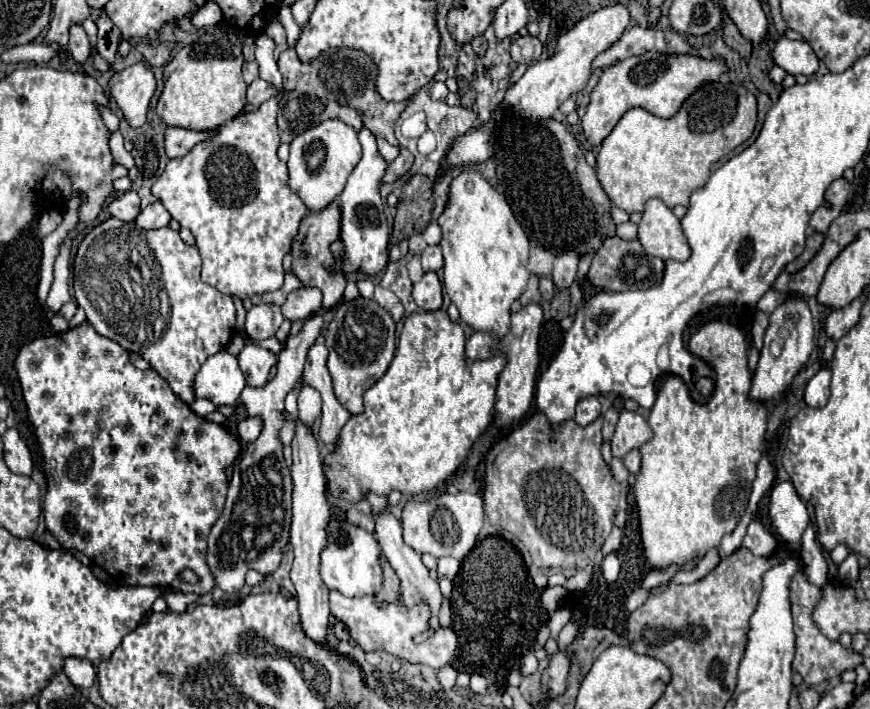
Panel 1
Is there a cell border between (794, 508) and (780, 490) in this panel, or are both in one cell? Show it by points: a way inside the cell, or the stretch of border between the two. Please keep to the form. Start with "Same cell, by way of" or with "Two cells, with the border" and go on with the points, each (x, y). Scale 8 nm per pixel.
Same cell, by way of (791, 499)

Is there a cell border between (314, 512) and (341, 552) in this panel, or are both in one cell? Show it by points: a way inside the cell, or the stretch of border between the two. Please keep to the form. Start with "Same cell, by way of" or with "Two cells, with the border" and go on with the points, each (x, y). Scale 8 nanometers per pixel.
Two cells, with the border (329, 592), (329, 589), (320, 577), (319, 568), (320, 553), (327, 545), (327, 524), (331, 514)

